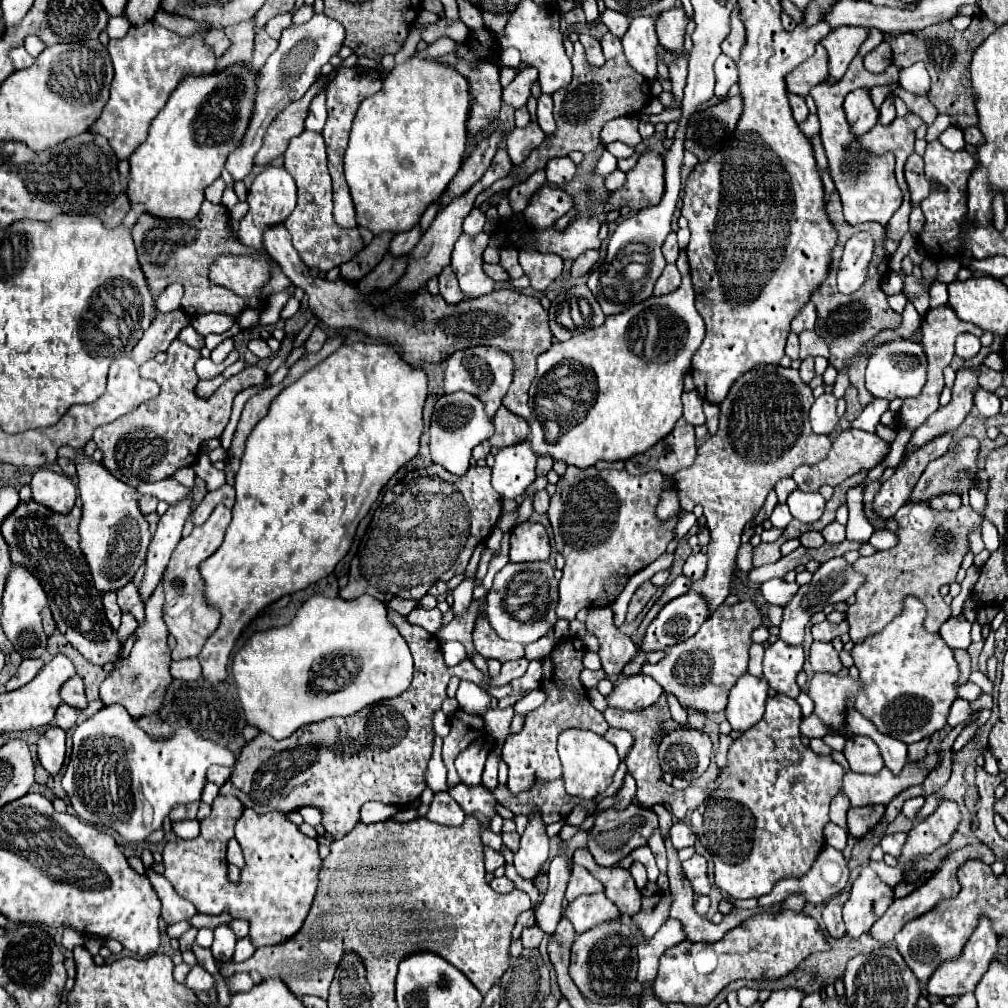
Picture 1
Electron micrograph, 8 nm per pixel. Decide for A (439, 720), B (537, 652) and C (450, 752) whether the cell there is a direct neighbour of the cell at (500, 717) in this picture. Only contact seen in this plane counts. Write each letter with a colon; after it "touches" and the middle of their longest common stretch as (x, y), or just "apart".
A: apart
B: apart
C: touches (485, 723)

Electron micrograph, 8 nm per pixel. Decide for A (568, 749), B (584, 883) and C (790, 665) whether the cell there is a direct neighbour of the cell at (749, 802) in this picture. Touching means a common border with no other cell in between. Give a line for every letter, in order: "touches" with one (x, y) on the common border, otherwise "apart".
A: apart
B: apart
C: touches (786, 695)

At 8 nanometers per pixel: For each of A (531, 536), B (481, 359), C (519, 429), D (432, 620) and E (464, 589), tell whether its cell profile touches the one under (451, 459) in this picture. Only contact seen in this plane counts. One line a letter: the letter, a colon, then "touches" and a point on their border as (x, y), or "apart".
A: apart
B: touches (475, 397)
C: touches (487, 438)
D: apart
E: apart

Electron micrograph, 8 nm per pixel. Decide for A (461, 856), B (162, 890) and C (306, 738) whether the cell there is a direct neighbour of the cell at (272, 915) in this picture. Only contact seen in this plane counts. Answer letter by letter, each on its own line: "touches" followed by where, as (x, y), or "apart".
A: touches (306, 915)
B: touches (178, 892)
C: touches (252, 808)

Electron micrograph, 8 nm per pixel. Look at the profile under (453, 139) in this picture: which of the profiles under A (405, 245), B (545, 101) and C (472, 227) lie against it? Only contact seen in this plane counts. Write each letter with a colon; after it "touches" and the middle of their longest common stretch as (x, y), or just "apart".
A: touches (407, 230)
B: apart
C: apart

